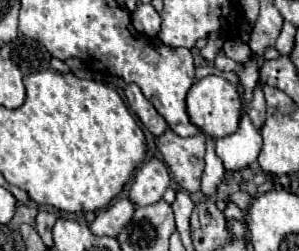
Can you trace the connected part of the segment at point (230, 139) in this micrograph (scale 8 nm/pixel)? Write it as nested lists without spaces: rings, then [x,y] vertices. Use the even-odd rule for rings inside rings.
[[[245,111],[241,115],[239,129],[233,135],[215,139],[215,153],[223,161],[227,173],[237,173],[255,163],[259,151],[261,151],[261,133],[257,127],[253,127]]]

